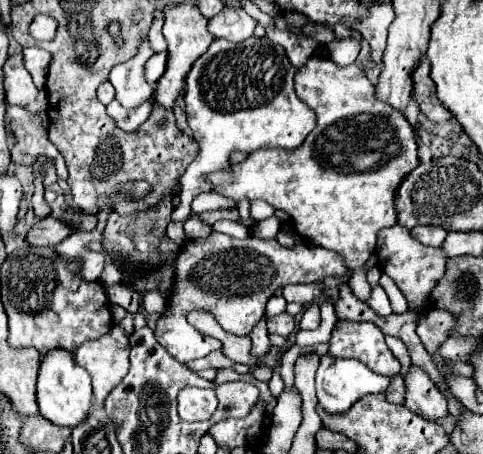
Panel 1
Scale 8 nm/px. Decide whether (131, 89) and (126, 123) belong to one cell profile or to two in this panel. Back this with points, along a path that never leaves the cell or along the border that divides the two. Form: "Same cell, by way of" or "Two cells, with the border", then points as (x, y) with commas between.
Two cells, with the border (115, 100), (121, 106), (130, 110), (140, 107), (142, 103), (145, 103), (145, 100), (152, 98)

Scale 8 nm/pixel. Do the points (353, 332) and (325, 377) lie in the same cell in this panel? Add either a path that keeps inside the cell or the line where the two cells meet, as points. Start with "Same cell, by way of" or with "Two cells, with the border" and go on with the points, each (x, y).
Two cells, with the border (328, 354), (338, 359), (357, 359), (374, 371), (374, 373), (393, 376)

